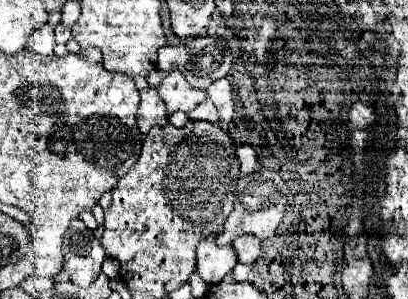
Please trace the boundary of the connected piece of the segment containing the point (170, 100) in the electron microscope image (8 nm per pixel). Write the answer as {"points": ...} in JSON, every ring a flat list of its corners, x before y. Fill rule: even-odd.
{"points":[[180,71,168,73,164,77,164,81,160,83,158,93,164,99,168,111,186,111,186,113,190,113,196,105,200,105,208,99,206,91,188,85,188,81,184,79,184,75]]}

